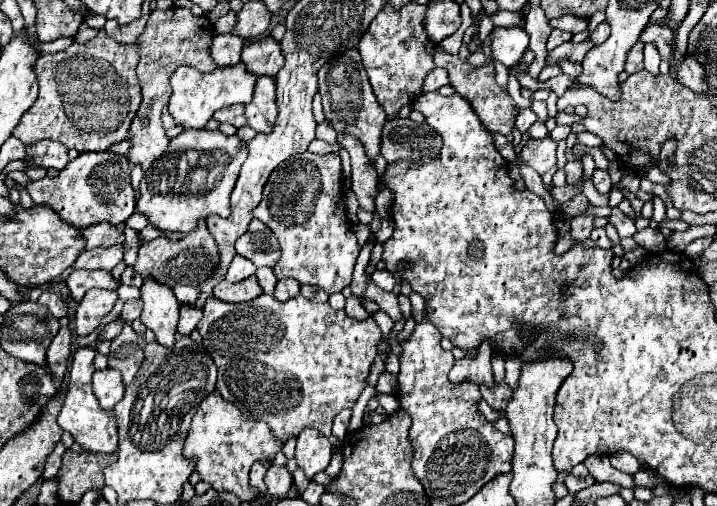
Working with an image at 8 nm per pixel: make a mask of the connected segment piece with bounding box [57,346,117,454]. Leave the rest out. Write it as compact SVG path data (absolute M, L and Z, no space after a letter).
M85 346L85 348L77 348L73 354L73 362L71 362L71 372L69 372L69 388L65 394L65 402L63 408L59 412L59 426L73 434L75 442L79 442L85 450L89 452L115 452L117 450L117 418L111 410L103 410L93 394L91 388L91 376L93 376L93 358L95 358L95 348Z

